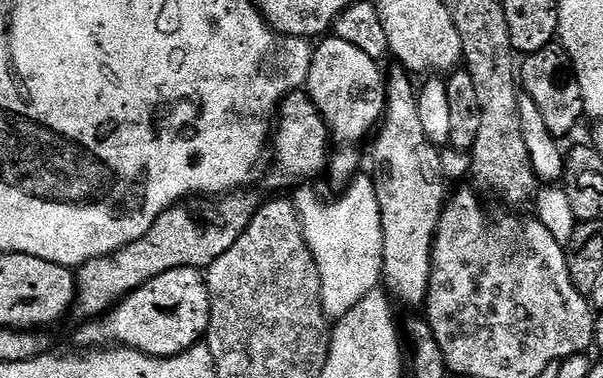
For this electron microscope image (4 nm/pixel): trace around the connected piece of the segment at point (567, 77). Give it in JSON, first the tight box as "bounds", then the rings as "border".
{"bounds":[519,43,585,138],"border":[[[560,43],[548,44],[543,50],[535,50],[524,57],[519,64],[519,84],[524,95],[535,101],[535,106],[543,113],[547,130],[558,138],[566,138],[577,128],[577,123],[585,116],[583,90],[577,81],[571,58]]]}

